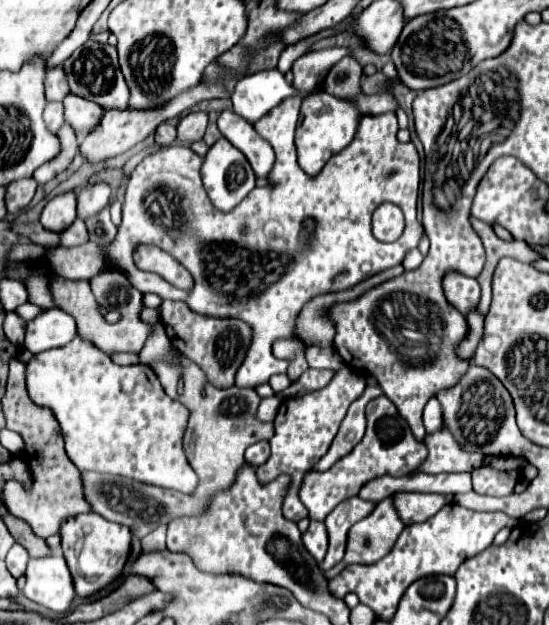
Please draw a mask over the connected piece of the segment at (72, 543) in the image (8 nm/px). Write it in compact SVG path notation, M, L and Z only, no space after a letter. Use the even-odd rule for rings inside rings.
M81 513L65 519L61 523L59 535L65 561L73 577L73 587L79 597L89 597L101 591L105 585L117 579L117 575L123 571L127 563L131 549L131 531L123 525L103 519L97 513Z

